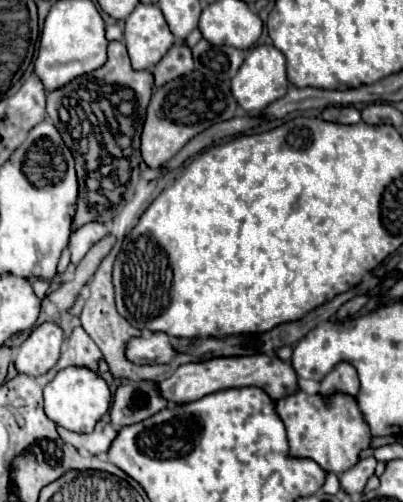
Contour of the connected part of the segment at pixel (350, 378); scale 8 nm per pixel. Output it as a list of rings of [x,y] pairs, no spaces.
[[[338,363],[336,369],[332,369],[320,383],[320,397],[324,399],[330,399],[336,393],[356,397],[358,391],[360,391],[358,373],[350,363]]]

